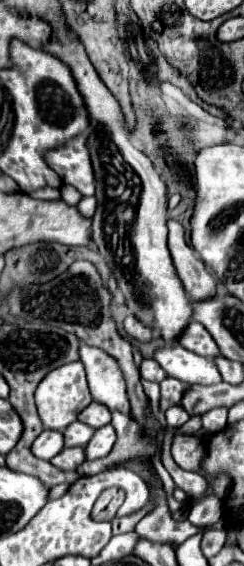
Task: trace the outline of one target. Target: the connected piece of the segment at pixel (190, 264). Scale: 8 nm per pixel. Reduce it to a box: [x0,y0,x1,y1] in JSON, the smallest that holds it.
[168,219,217,301]

